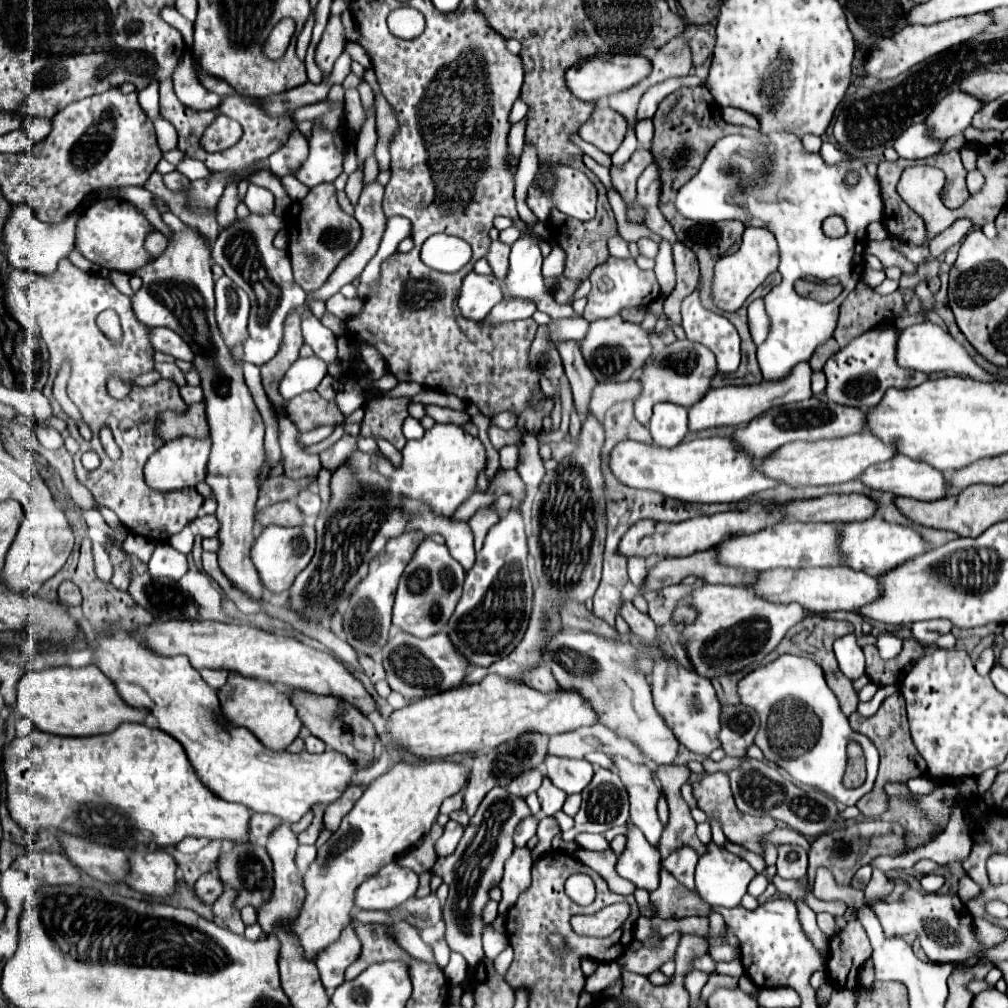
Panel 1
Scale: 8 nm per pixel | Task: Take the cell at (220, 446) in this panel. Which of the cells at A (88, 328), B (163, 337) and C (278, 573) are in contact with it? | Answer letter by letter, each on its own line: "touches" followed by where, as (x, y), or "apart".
A: touches (137, 317)
B: touches (180, 337)
C: touches (252, 560)

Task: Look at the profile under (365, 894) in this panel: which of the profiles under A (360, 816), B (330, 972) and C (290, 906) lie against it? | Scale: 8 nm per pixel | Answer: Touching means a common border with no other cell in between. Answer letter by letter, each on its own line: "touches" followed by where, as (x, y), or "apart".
A: touches (371, 877)
B: apart
C: apart

